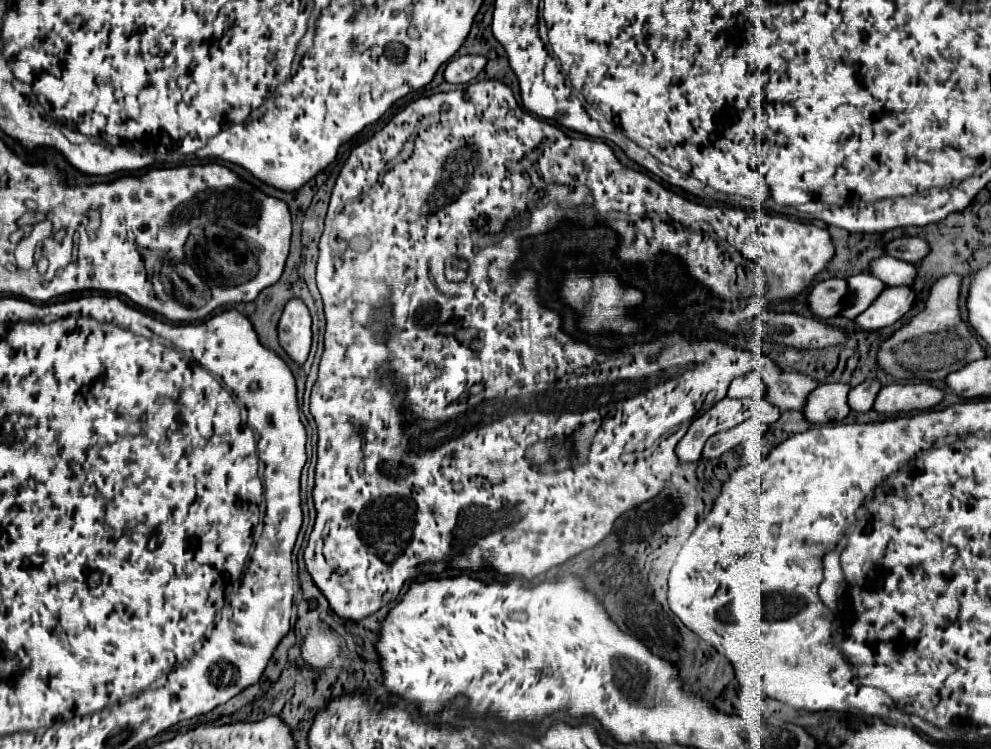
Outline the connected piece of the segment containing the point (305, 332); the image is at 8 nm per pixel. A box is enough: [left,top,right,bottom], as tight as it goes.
[278,300,312,366]

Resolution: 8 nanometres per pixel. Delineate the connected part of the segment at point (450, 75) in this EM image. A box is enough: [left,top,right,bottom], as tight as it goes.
[444,56,486,84]

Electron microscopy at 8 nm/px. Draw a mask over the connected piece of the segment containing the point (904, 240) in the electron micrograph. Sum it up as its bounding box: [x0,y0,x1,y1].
[884,236,928,264]

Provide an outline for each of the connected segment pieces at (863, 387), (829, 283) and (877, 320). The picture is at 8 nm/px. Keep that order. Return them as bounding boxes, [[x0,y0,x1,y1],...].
[[848,380,882,412],[808,278,846,320],[854,286,914,330]]

